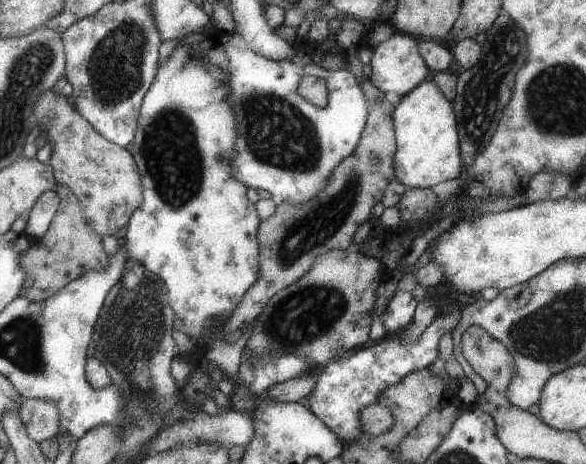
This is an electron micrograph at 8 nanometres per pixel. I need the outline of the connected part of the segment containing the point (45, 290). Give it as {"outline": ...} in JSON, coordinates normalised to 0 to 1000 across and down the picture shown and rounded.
{"outline":[[[111,401],[94,405],[94,416],[101,422],[97,455],[90,466],[89,481],[70,515],[53,524],[38,550],[36,575],[41,580],[43,603],[32,627],[32,638],[51,651],[68,651],[87,640],[94,629],[101,629],[111,612],[130,597],[142,593],[152,582],[169,586],[186,571],[186,545],[179,545],[179,519],[172,519],[172,504],[162,502],[138,466],[138,450],[133,429]]]}

